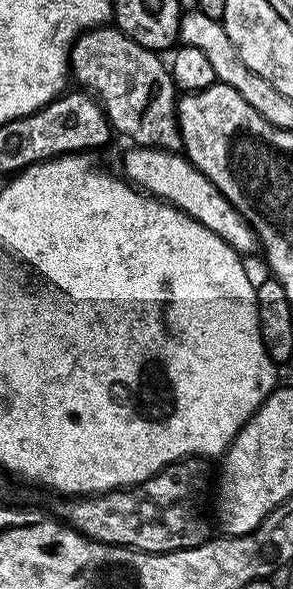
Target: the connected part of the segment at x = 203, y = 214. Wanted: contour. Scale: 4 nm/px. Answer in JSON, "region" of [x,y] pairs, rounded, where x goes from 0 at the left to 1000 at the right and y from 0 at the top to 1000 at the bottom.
{"region":[[[451,248],[420,267],[416,299],[478,323],[543,336],[560,345],[618,355],[638,367],[683,375],[727,396],[826,433],[881,428],[881,406],[870,390],[802,355],[747,321],[662,277],[614,258],[549,255],[536,250]]]}

